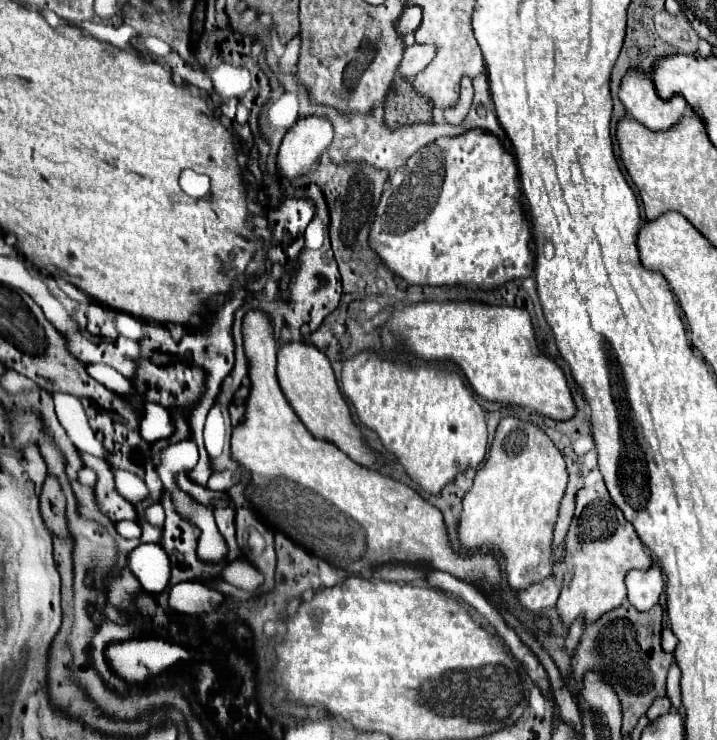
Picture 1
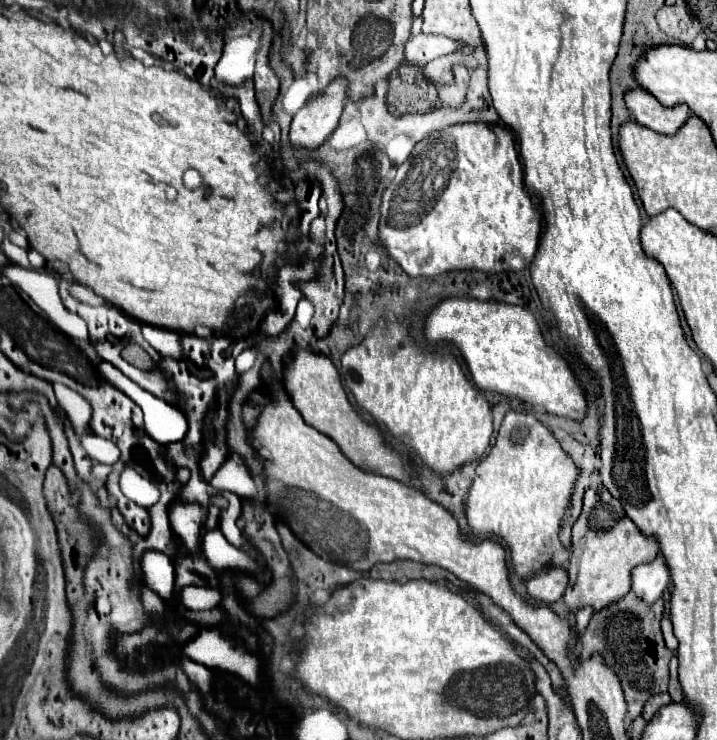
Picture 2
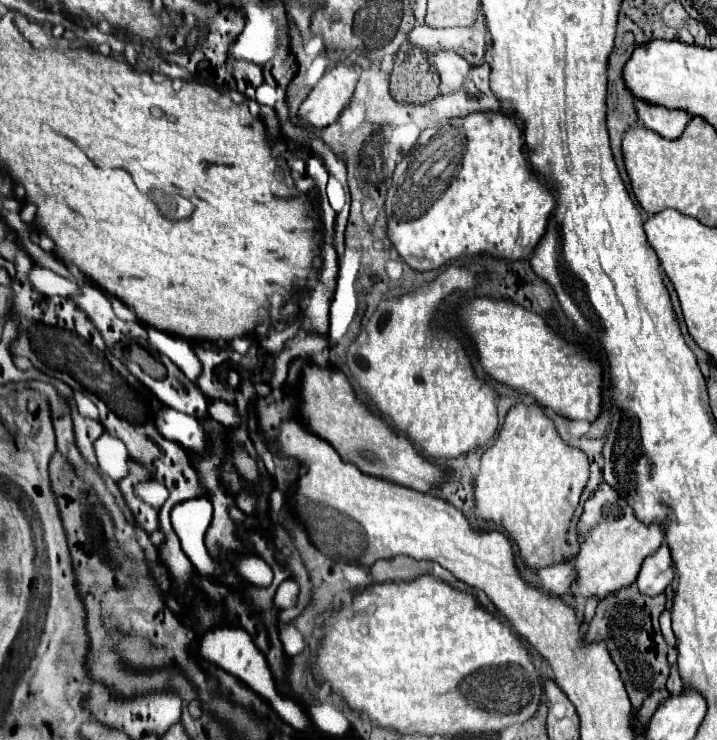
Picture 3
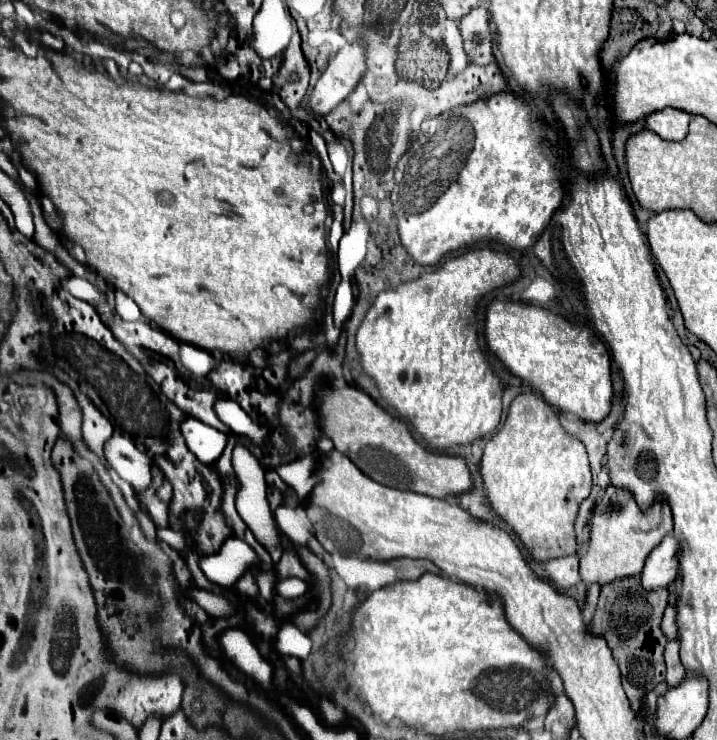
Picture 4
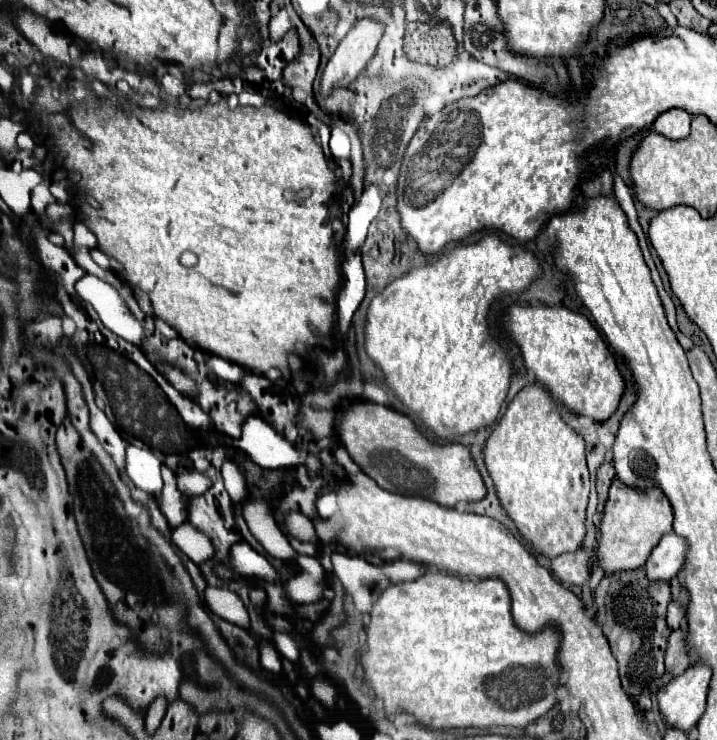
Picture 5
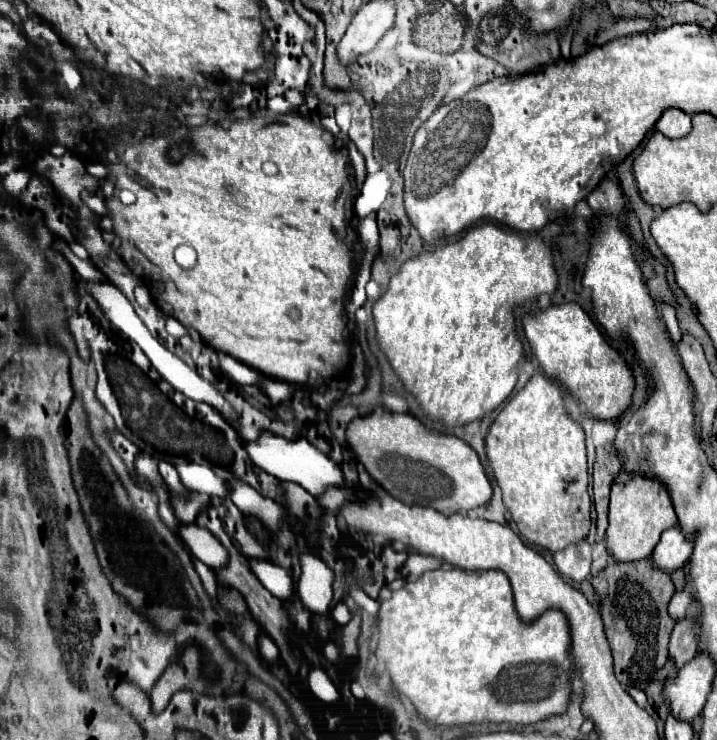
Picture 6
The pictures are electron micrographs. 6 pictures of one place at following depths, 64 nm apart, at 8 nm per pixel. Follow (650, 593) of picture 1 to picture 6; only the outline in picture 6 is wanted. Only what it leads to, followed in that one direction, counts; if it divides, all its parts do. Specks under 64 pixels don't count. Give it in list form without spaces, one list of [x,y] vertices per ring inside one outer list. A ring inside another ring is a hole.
[[[678,526],[668,528],[652,552],[652,562],[664,572],[672,574],[680,566],[684,566],[684,562],[688,562],[694,548],[692,544],[694,542],[688,540],[686,534]]]

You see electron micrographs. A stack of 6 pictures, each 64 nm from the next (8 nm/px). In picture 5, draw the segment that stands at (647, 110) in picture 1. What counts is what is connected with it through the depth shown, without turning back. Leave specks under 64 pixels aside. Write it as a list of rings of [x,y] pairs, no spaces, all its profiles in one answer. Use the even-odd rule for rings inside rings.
[[[672,108],[654,120],[652,130],[656,130],[658,134],[662,134],[666,138],[680,140],[690,134],[690,120],[692,120],[692,116],[688,112],[684,112],[680,108]]]

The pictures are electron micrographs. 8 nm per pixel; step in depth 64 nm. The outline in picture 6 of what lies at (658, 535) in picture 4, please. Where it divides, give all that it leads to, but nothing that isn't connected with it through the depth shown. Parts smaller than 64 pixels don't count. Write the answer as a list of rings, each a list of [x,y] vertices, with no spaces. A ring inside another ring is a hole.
[[[620,472],[612,484],[610,494],[610,514],[606,530],[606,548],[612,552],[614,560],[642,560],[652,554],[654,546],[666,528],[678,524],[678,516],[672,506],[672,498],[666,486],[658,478],[646,478],[636,472]]]

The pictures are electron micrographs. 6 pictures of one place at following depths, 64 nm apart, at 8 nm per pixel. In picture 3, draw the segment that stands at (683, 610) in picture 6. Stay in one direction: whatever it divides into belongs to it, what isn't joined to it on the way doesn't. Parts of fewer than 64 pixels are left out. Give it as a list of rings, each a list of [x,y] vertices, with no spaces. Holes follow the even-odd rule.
[[[662,612],[660,616],[660,628],[662,628],[662,634],[664,634],[664,640],[668,642],[668,646],[676,646],[676,638],[674,638],[674,632],[672,632],[672,626],[670,626],[670,612]]]

